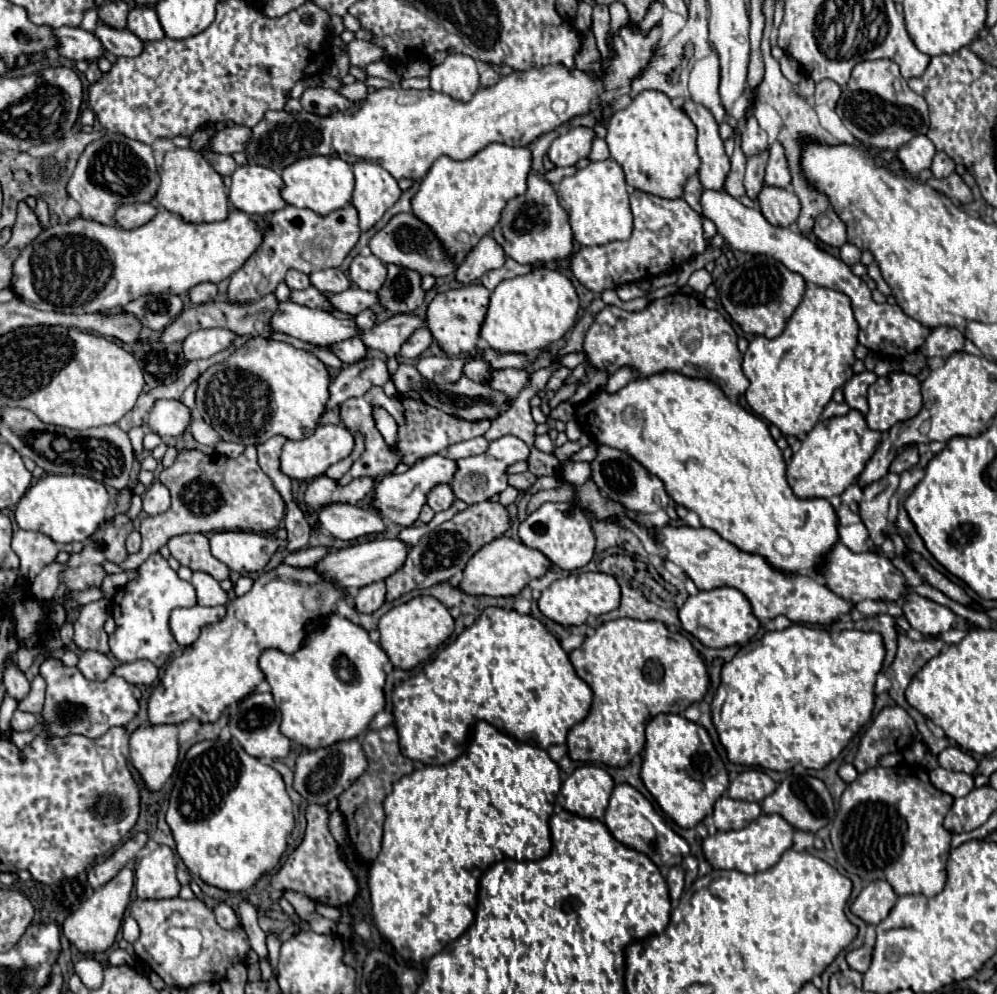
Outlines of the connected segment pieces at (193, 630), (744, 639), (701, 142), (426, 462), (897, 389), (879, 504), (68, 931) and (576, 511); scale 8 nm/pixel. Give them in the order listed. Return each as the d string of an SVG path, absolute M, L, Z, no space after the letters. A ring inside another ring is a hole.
M189 607L189 609L175 609L169 619L171 633L181 647L187 647L197 641L199 631L203 625L221 621L225 617L225 607Z
M719 587L711 591L699 591L689 597L685 605L679 609L681 625L687 633L697 637L703 645L711 648L724 648L729 645L748 643L759 629L759 621L751 611L747 597L733 587Z
M685 101L683 111L689 115L689 119L695 123L699 135L697 135L697 151L701 157L701 169L699 169L699 181L703 189L725 189L725 179L731 171L731 161L725 155L723 139L719 135L719 127L703 105L695 101Z
M429 455L421 461L417 461L413 467L409 467L405 473L399 475L389 475L385 477L377 489L375 489L375 499L373 505L379 509L379 515L385 519L391 519L393 523L401 525L401 527L411 527L419 513L421 507L427 503L427 493L441 483L449 483L453 481L453 473L457 473L457 463L445 455Z
M889 373L879 377L867 393L867 425L873 431L889 431L895 423L913 419L921 411L919 379L909 373Z
M887 473L881 477L881 481L875 481L873 485L867 485L863 489L863 499L859 503L859 515L861 521L865 523L869 537L875 545L883 545L887 539L887 511L889 511L889 501L893 493L899 487L899 475Z
M123 867L109 883L99 887L73 915L69 915L63 923L63 935L81 951L81 953L101 953L111 947L115 941L115 935L121 927L123 913L131 901L131 889L133 889L133 871L129 867Z
M545 503L535 513L531 513L521 525L519 525L519 539L541 551L553 565L575 571L585 567L593 559L595 551L595 535L589 525L589 519L583 515L583 511L571 503Z

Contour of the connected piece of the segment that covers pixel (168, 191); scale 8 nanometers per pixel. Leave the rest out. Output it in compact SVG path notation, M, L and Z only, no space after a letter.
M175 147L173 151L169 151L165 155L157 201L167 211L177 213L183 221L189 221L189 223L223 221L229 215L227 191L225 191L223 177L209 165L209 161L201 153L197 153L193 149Z

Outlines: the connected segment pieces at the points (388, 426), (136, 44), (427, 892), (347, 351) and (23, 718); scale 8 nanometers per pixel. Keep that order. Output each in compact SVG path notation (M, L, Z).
M375 409L375 423L377 423L377 429L381 431L381 435L385 437L385 441L389 445L395 445L395 441L397 441L397 423L395 423L395 419L389 413L385 413L383 409Z
M99 23L95 29L95 35L101 39L103 47L113 53L115 57L139 57L143 49L143 41L129 33L129 29L113 29L109 25Z
M479 721L475 725L475 741L471 741L471 745L467 747L467 751L457 757L455 761L447 763L447 765L429 765L423 769L417 769L405 777L401 777L397 783L393 783L393 791L387 795L385 799L385 825L383 825L383 841L381 841L381 851L377 855L377 859L371 863L369 867L369 891L371 891L371 905L373 905L373 919L377 929L381 931L381 935L385 935L395 951L405 957L405 959L413 959L413 961L423 961L433 957L435 953L439 953L441 949L445 949L445 945L449 945L449 941L455 941L475 919L475 905L477 905L477 889L479 889L479 877L497 861L507 859L507 855L511 859L517 861L535 861L535 859L543 859L549 849L551 849L551 833L549 833L549 817L553 815L553 803L555 803L555 795L559 793L561 787L561 775L559 775L559 766L549 755L545 749L539 747L531 747L527 743L521 743L501 731L497 731L493 725L489 725L487 721Z
M359 337L345 339L345 341L337 343L337 345L333 345L331 349L333 349L333 353L335 353L345 365L355 363L355 361L361 361L361 359L365 359L365 355L367 355L367 347L365 347L365 343L363 343Z
M15 711L13 717L11 717L11 731L29 731L35 723L37 723L35 715L23 713L23 711Z

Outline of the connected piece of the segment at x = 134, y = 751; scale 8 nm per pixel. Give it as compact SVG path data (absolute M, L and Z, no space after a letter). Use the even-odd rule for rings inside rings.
M147 725L131 735L131 763L147 791L157 793L175 771L179 745L177 725Z

